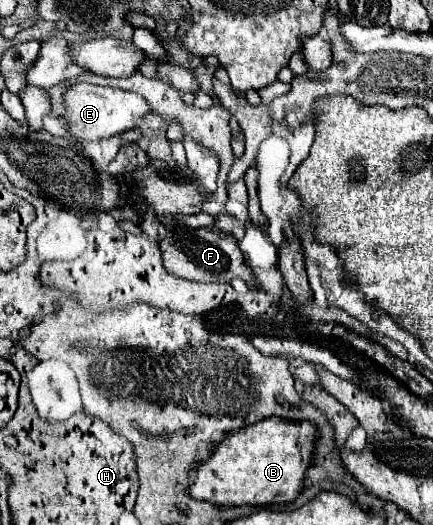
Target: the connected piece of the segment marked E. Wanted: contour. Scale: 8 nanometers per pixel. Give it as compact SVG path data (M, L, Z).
M77 83L73 87L67 87L67 91L63 93L63 105L65 113L61 115L61 119L67 123L67 131L79 141L99 141L103 137L121 135L133 129L135 123L145 113L149 113L149 105L141 95L89 83Z

